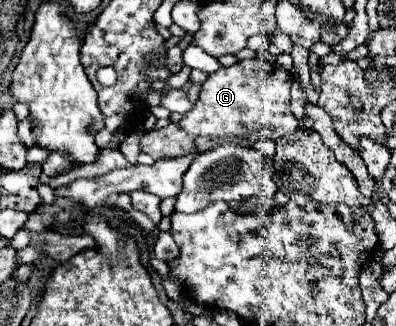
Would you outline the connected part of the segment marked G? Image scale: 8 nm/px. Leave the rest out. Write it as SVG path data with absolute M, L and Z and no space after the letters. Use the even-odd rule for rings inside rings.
M261 58L239 60L231 68L219 68L217 72L209 74L209 78L203 82L193 110L185 114L183 120L179 120L177 124L145 132L145 136L141 138L141 150L159 160L185 156L187 152L193 152L197 136L253 136L259 130L263 130L269 140L277 140L285 134L291 134L295 132L295 128L299 128L299 122L289 110L291 84L293 74L289 70L281 68L279 64L269 64ZM255 68L263 68L263 74L255 74Z

